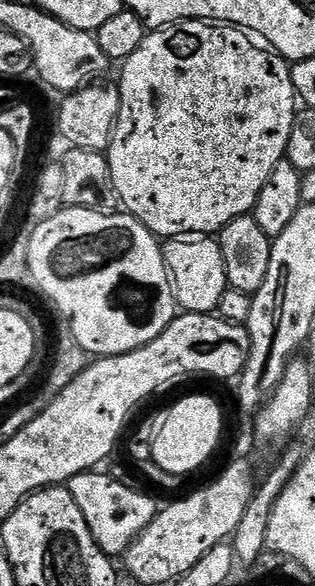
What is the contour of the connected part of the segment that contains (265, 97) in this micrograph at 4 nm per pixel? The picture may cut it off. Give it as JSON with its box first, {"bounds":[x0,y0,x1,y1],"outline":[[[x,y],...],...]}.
{"bounds":[106,20,298,238],"outline":[[[182,20],[178,24],[149,31],[142,46],[138,46],[138,50],[134,50],[134,54],[123,61],[121,68],[124,69],[121,70],[118,81],[120,113],[106,155],[112,185],[123,211],[146,225],[158,238],[200,238],[205,234],[216,234],[234,218],[249,215],[256,207],[258,194],[262,194],[262,186],[266,186],[266,178],[270,178],[274,166],[285,159],[292,127],[296,121],[298,97],[289,61],[283,60],[274,49],[267,47],[255,32],[235,26],[213,26],[203,20]]]}

